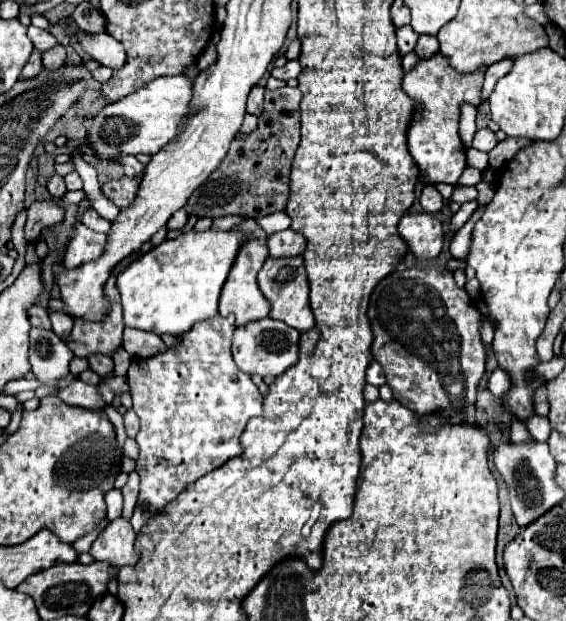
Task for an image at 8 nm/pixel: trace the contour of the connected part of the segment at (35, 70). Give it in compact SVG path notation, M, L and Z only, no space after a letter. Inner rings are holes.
M33 50L33 56L27 60L27 64L25 64L23 72L21 72L21 78L37 76L37 74L39 74L39 70L41 70L41 66L43 66L43 64L41 64L41 54Z

